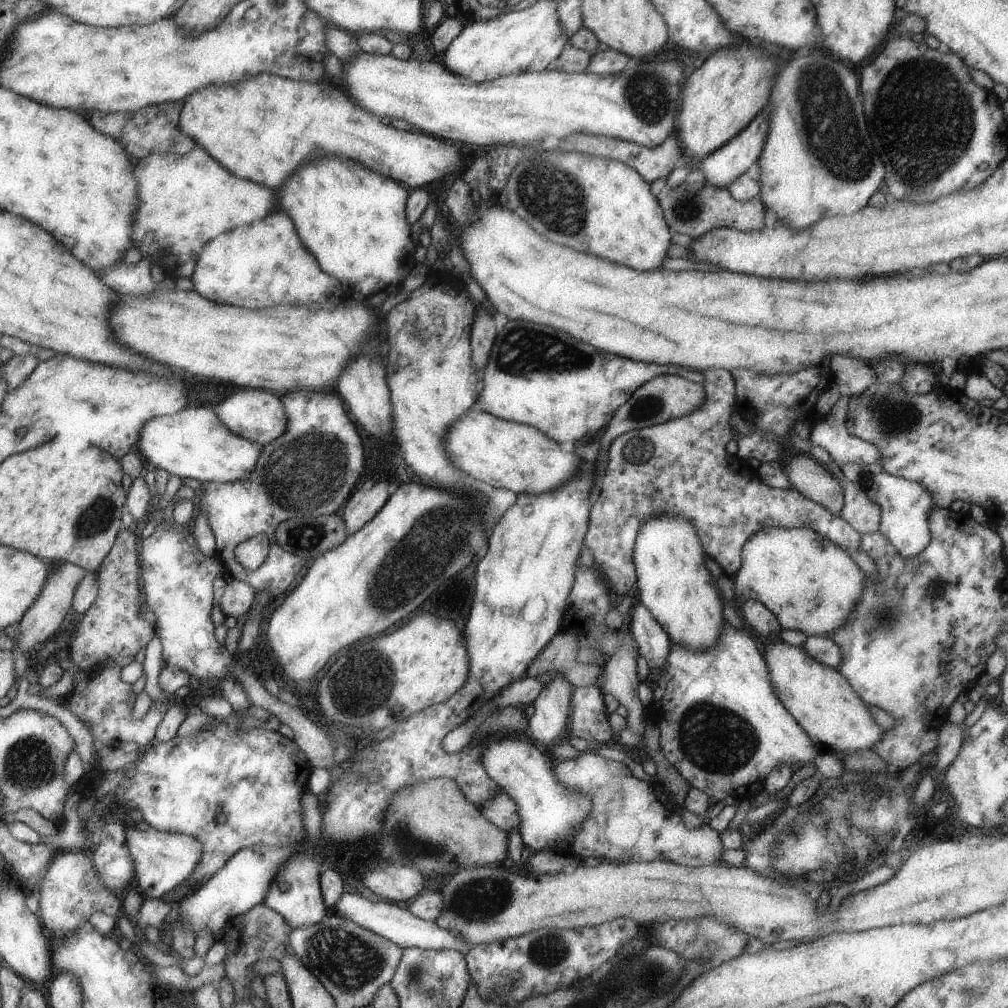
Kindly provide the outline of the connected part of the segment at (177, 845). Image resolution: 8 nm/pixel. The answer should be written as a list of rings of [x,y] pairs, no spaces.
[[[127,826],[124,828],[124,839],[133,861],[137,891],[144,899],[161,899],[165,891],[190,877],[202,853],[199,841],[181,833],[168,833],[151,828],[148,831],[139,831],[135,827]]]

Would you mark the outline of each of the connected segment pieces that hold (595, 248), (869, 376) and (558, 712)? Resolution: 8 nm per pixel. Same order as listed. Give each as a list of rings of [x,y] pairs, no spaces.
[[[535,151],[513,165],[506,182],[499,192],[499,204],[515,212],[535,232],[541,232],[541,236],[551,242],[627,265],[636,271],[660,268],[663,257],[667,257],[666,250],[672,234],[663,218],[662,208],[649,191],[649,183],[621,161],[569,151]]]
[[[833,355],[830,369],[833,374],[833,382],[840,387],[847,387],[851,395],[860,395],[868,386],[877,382],[872,364],[861,359]]]
[[[564,674],[541,687],[534,698],[534,713],[528,719],[531,739],[545,751],[569,735],[569,712],[573,685]]]

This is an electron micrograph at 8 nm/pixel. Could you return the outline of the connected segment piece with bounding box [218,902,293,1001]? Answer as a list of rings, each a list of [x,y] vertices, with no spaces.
[[[262,902],[252,906],[247,912],[235,915],[223,928],[222,935],[218,939],[226,946],[222,963],[224,976],[231,982],[233,998],[235,1001],[247,999],[252,996],[251,980],[255,975],[251,971],[252,963],[258,960],[274,958],[278,962],[288,954],[288,934],[293,930],[289,923],[274,910],[267,908]]]

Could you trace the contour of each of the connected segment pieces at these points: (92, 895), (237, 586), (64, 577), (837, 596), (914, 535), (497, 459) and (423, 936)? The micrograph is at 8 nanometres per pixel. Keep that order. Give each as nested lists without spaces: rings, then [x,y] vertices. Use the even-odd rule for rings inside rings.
[[[82,850],[54,851],[38,886],[37,916],[46,934],[62,937],[74,933],[93,912],[99,911],[114,918],[119,916],[122,907],[119,895],[101,884],[89,856],[85,856]]]
[[[231,579],[224,586],[223,593],[217,602],[217,608],[227,616],[239,618],[241,614],[245,614],[253,604],[255,598],[254,590],[241,581]]]
[[[63,562],[59,564],[51,574],[47,575],[42,589],[38,592],[35,600],[29,605],[29,608],[22,614],[19,620],[20,635],[14,641],[18,650],[28,658],[32,652],[33,645],[45,641],[49,638],[59,626],[66,614],[71,608],[71,598],[75,592],[75,588],[79,585],[79,580],[85,576],[86,570],[79,568],[73,563]]]
[[[763,527],[755,534],[752,534],[743,543],[740,557],[739,570],[732,577],[734,582],[733,602],[739,605],[745,602],[746,599],[752,599],[758,603],[764,604],[765,608],[773,613],[773,616],[778,620],[778,623],[783,630],[799,630],[799,632],[803,632],[807,637],[809,635],[817,634],[830,636],[836,628],[839,628],[845,622],[847,615],[851,612],[852,606],[860,599],[860,594],[862,593],[864,582],[866,581],[864,572],[855,565],[855,562],[851,560],[846,550],[843,550],[839,545],[828,541],[820,534],[813,532],[808,528],[788,529],[781,527]]]
[[[885,472],[868,474],[862,486],[869,498],[880,506],[878,531],[903,558],[919,554],[930,541],[928,514],[933,506],[931,495],[918,482],[911,482]]]
[[[469,407],[443,433],[443,450],[447,458],[474,482],[485,482],[493,488],[501,487],[515,494],[541,494],[553,490],[572,474],[589,466],[573,452],[561,452],[563,444],[547,438],[535,427],[506,421]]]
[[[343,893],[331,908],[331,912],[352,920],[360,927],[371,930],[375,934],[394,942],[402,949],[417,947],[433,950],[456,950],[464,954],[468,944],[458,934],[438,927],[435,922],[424,921],[411,914],[405,905],[392,902],[370,902],[357,894]]]

